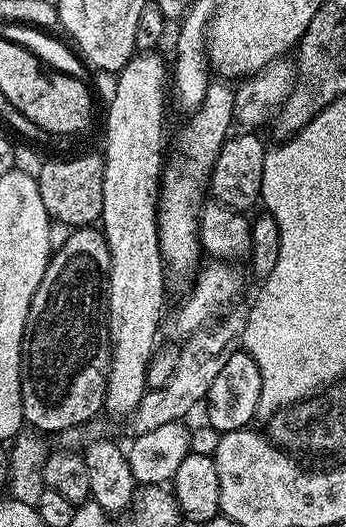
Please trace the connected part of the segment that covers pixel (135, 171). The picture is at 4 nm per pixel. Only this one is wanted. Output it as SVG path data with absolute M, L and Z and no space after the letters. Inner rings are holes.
M158 52L135 53L130 63L118 71L118 83L106 110L104 208L100 229L110 253L106 289L110 329L110 371L104 407L107 415L133 414L146 395L148 364L159 341L160 323L167 309L168 267L162 261L158 239L158 191L164 169L162 121L166 118L166 102L168 106L168 62L160 55Z

